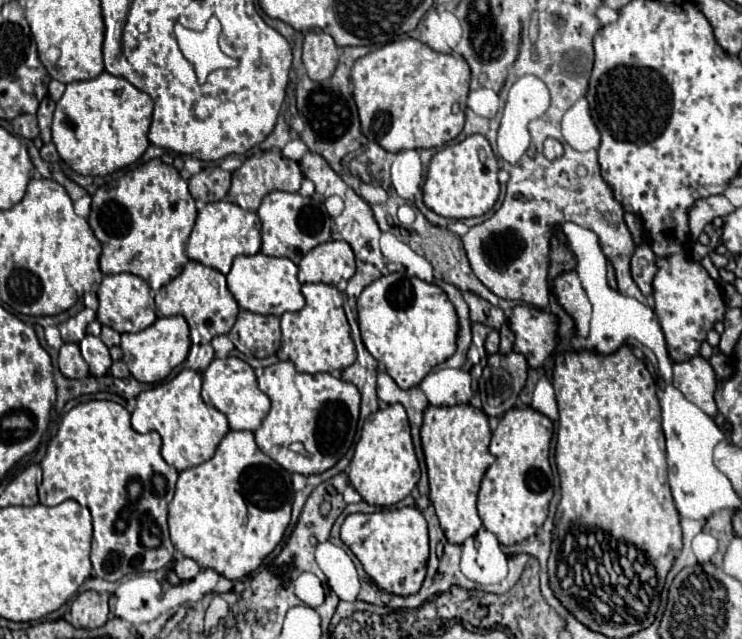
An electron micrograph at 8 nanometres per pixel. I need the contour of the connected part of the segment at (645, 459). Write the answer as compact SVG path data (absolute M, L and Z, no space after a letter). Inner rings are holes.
M621 345L611 355L603 355L603 353L587 351L587 349L573 351L573 353L559 353L555 357L555 367L553 367L553 387L555 387L555 395L557 395L557 403L559 403L559 429L557 429L555 461L557 461L559 479L561 479L561 491L563 491L563 497L557 507L557 515L555 515L557 535L565 535L565 531L569 531L569 527L579 527L579 525L589 527L589 529L601 527L601 531L609 531L609 535L613 535L615 539L625 539L625 543L633 543L635 547L641 547L641 551L645 551L645 555L649 555L649 563L653 563L653 567L657 571L657 579L661 579L661 583L665 583L665 575L675 561L675 553L681 549L681 525L679 525L681 517L677 515L673 495L671 495L669 483L667 483L665 435L661 431L661 405L659 405L659 397L657 397L655 377L647 369L645 361L633 355L629 345Z

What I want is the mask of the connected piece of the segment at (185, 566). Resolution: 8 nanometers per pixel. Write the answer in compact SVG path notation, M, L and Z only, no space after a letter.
M177 559L175 561L175 565L173 565L173 571L177 573L177 577L181 579L181 581L189 581L189 579L193 579L199 571L201 571L201 567L193 561L193 559Z

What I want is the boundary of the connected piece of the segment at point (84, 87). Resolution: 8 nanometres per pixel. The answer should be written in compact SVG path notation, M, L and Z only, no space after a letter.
M103 71L95 79L87 81L73 81L67 83L67 89L63 97L57 101L55 113L53 113L53 143L57 147L59 157L79 175L93 175L93 177L103 177L109 173L115 173L131 163L135 163L145 149L149 147L149 125L151 125L151 115L153 115L153 99L133 87L127 79L109 75Z

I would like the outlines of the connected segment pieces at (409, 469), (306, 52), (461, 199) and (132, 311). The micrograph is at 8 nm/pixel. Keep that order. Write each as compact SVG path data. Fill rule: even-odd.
M399 403L379 409L367 417L347 475L351 487L363 497L363 501L377 507L391 507L415 489L421 469L413 451L409 421L405 409Z
M307 33L303 39L303 65L313 81L329 79L337 67L341 49L327 33Z
M471 135L457 145L447 145L439 149L427 169L427 177L423 183L423 201L437 215L449 219L465 219L479 217L493 209L499 197L499 181L497 181L499 161L491 151L489 141L483 135Z
M117 273L117 275L105 275L99 291L99 309L97 319L101 325L107 325L115 329L117 333L137 333L147 329L155 319L155 303L153 303L153 291L147 285L145 279L131 275L131 273Z

